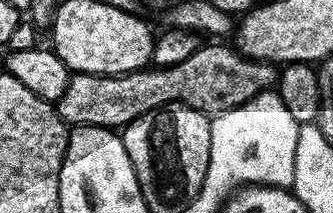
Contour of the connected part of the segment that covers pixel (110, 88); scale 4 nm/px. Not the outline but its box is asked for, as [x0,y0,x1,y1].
[54,42,278,129]

